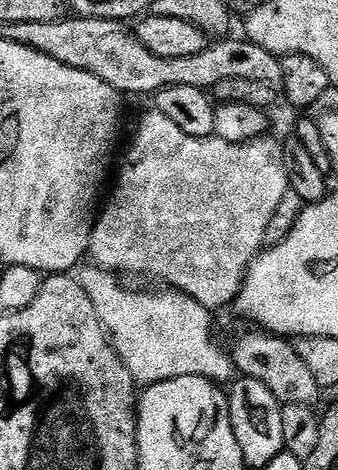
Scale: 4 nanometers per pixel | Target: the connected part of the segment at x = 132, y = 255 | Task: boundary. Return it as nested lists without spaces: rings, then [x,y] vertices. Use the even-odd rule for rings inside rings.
[[[149,109],[149,112],[138,121],[137,136],[130,141],[129,148],[125,151],[125,160],[122,161],[121,172],[117,175],[117,184],[114,185],[109,200],[107,200],[107,195],[99,214],[96,216],[93,239],[89,242],[87,252],[92,266],[99,267],[102,271],[110,272],[118,277],[134,275],[137,279],[154,279],[157,282],[154,284],[164,285],[174,291],[182,291],[187,297],[199,301],[199,305],[210,309],[225,307],[228,303],[230,306],[236,300],[245,283],[247,269],[265,247],[267,225],[271,222],[271,217],[279,206],[279,200],[283,198],[283,193],[289,191],[287,168],[283,166],[282,140],[269,138],[253,139],[249,143],[232,143],[216,137],[207,139],[191,137],[187,133],[183,133],[183,129],[179,129],[179,125],[175,125],[168,117],[163,117],[163,113],[159,113],[156,109]]]

